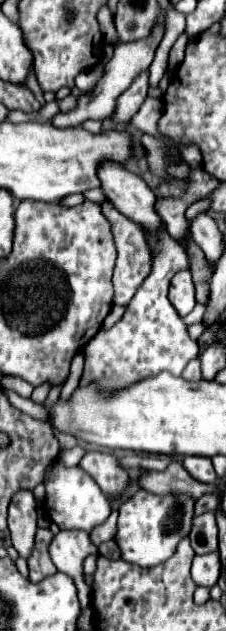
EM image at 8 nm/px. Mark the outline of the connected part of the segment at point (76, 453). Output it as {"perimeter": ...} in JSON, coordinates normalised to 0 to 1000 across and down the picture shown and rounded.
{"perimeter":[[[332,707],[332,710],[314,710],[314,713],[279,713],[270,723],[261,723],[261,729],[270,729],[270,735],[288,735],[288,739],[341,739],[350,729],[367,726],[367,719],[376,719],[376,713],[367,713],[358,707]]]}

